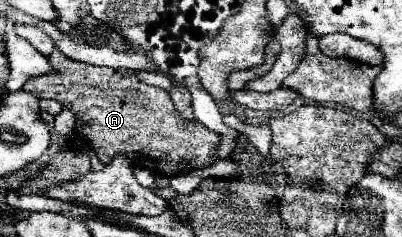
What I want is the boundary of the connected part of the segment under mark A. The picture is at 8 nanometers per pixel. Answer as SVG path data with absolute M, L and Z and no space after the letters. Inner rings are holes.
M53 49L49 63L55 71L29 79L23 89L39 99L55 99L73 109L77 117L77 131L89 139L101 163L123 153L137 167L145 167L159 175L179 175L203 169L215 161L213 155L219 145L219 133L209 131L199 121L183 119L167 91L145 85L135 77L117 75L107 67L69 59L59 49ZM109 85L129 85L129 89Z

